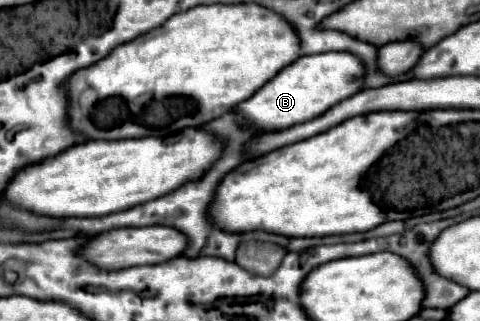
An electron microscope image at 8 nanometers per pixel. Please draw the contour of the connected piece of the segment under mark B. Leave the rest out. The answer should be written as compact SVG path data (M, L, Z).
M325 52L301 56L299 62L283 68L273 80L269 80L259 92L255 92L247 102L235 106L243 126L257 130L285 130L297 122L309 122L319 114L325 114L327 108L341 102L341 98L351 98L363 90L365 66L363 60L349 52Z

